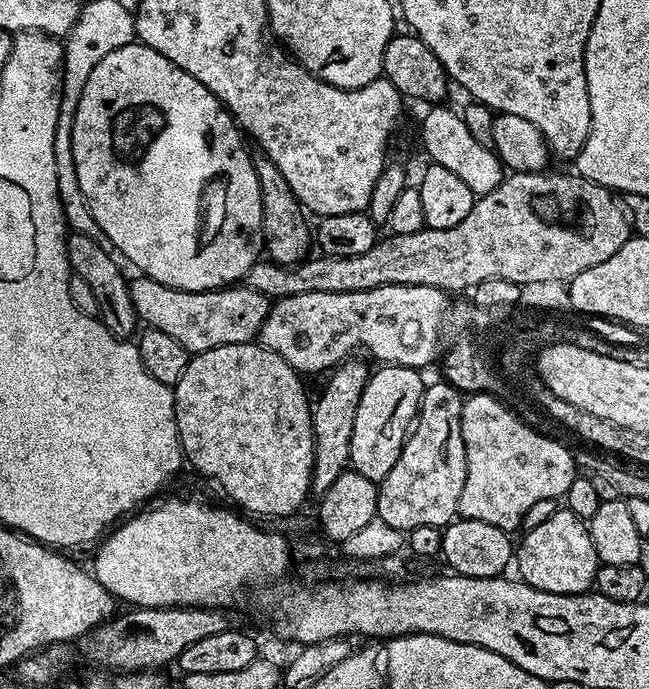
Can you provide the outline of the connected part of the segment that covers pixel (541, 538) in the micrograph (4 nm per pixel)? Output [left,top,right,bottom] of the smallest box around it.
[514,510,600,596]

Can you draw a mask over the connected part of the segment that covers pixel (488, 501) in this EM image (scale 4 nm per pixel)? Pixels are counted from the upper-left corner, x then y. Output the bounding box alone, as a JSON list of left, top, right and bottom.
[458,423,578,533]

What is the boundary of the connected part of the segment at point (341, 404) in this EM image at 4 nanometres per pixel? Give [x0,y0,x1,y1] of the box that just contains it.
[311,358,370,494]

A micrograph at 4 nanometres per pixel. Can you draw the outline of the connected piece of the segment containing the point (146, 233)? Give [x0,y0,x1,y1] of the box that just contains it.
[73,42,264,292]

